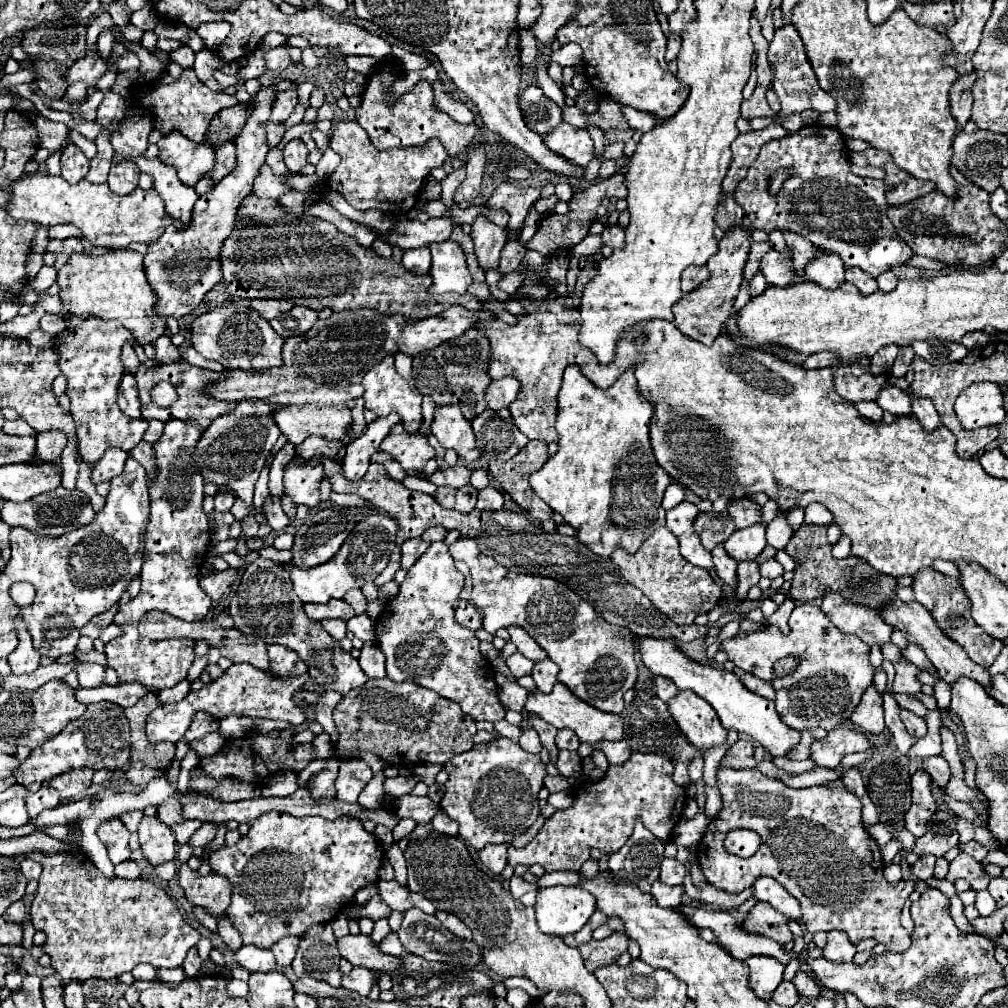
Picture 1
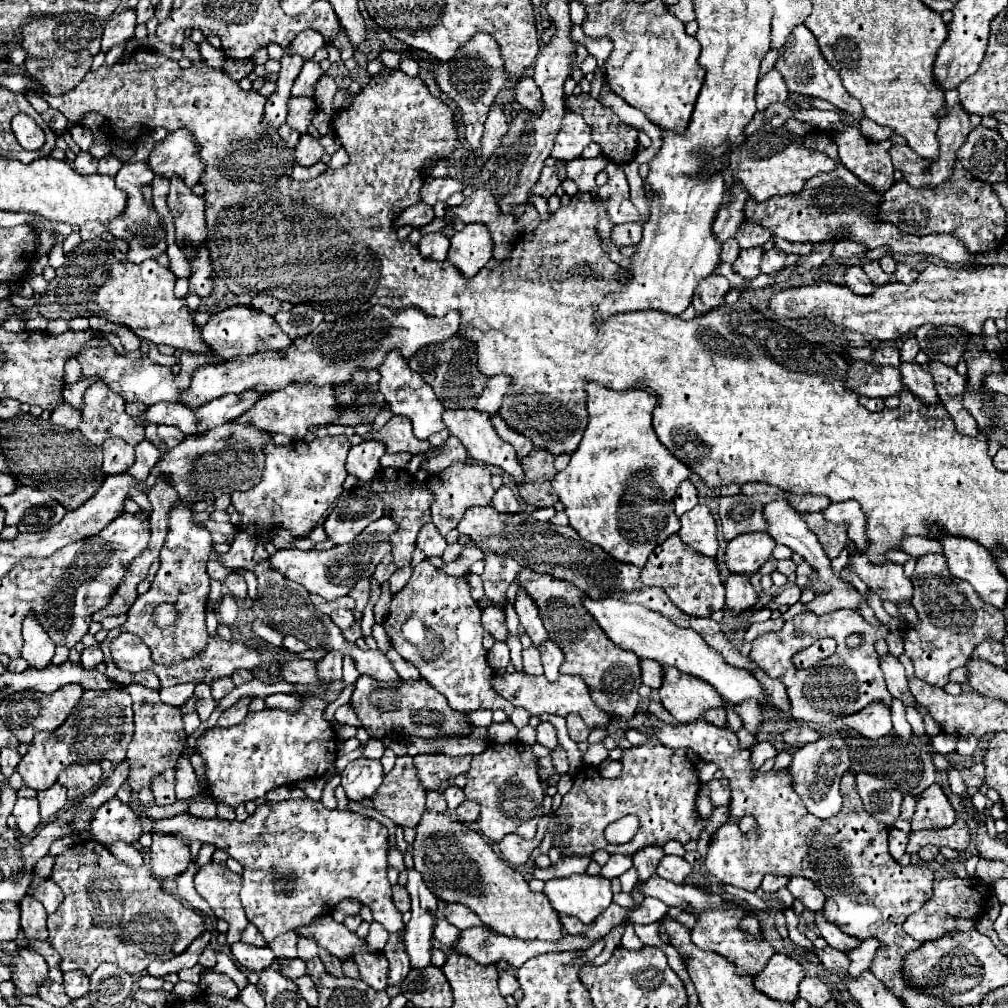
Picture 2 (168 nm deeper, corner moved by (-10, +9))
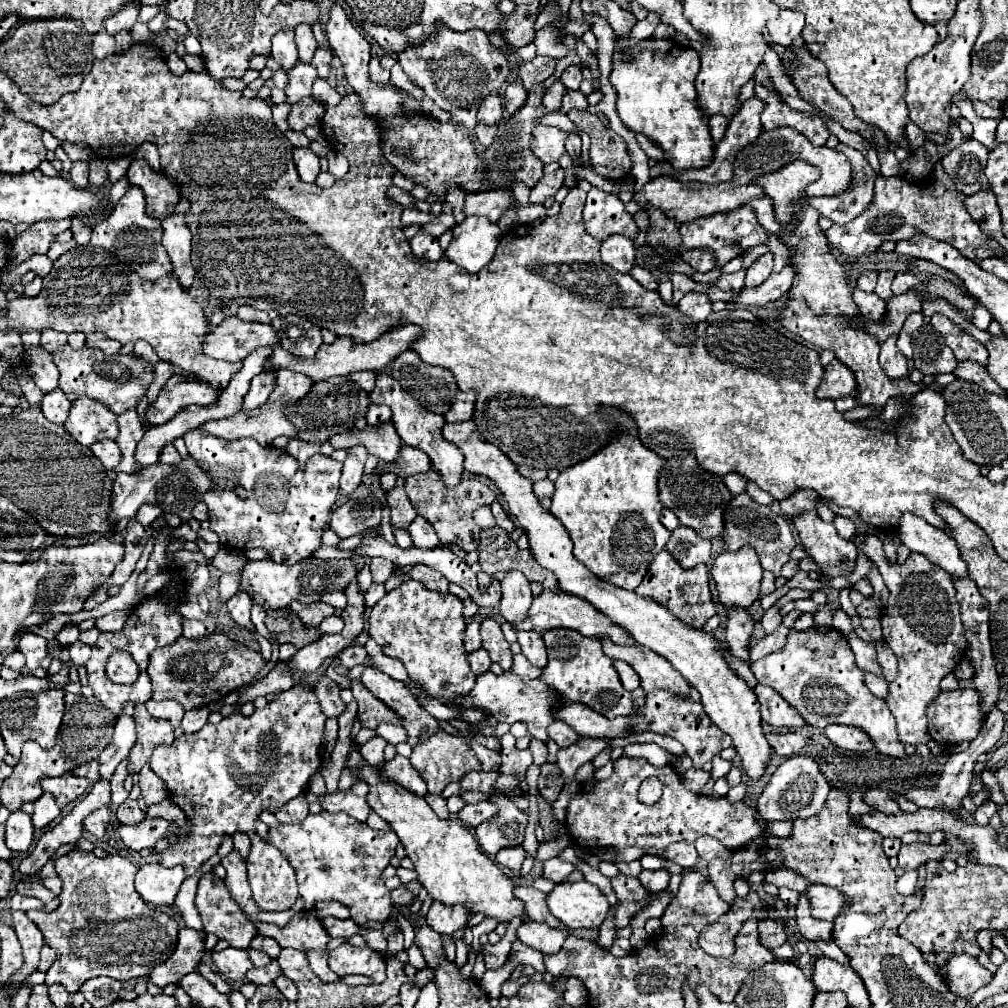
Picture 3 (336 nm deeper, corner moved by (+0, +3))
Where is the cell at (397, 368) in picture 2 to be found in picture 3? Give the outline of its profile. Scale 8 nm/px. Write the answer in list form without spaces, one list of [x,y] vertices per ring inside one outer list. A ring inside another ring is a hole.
[[[381,374],[377,378],[377,386],[375,390],[371,392],[371,402],[373,404],[387,404],[393,412],[393,424],[401,436],[401,440],[407,444],[407,446],[413,446],[413,448],[419,448],[423,450],[429,460],[431,460],[431,466],[433,470],[441,476],[441,482],[443,486],[447,488],[455,488],[459,482],[461,482],[461,474],[463,474],[463,454],[457,446],[453,446],[451,442],[447,442],[441,434],[441,428],[445,424],[445,418],[441,414],[433,414],[429,410],[425,410],[419,402],[415,402],[415,398],[411,398],[411,394],[407,394],[405,390],[401,390],[401,386],[397,384],[397,380],[393,380],[391,376],[387,374]]]

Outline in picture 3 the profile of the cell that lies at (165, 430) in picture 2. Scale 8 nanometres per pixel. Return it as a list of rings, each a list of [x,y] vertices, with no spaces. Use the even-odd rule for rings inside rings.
[[[167,444],[167,446],[163,448],[163,452],[161,452],[159,462],[163,462],[163,464],[179,464],[179,462],[181,462],[181,456],[179,456],[179,452],[175,450],[173,444]]]

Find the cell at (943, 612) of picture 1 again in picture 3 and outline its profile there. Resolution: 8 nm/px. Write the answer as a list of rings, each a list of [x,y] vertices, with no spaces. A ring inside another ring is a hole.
[[[869,536],[859,550],[863,550],[879,566],[889,588],[889,600],[881,614],[881,630],[883,640],[897,656],[897,676],[889,684],[887,694],[887,706],[897,722],[897,736],[903,744],[927,744],[931,736],[927,734],[925,710],[939,696],[941,678],[955,670],[967,646],[953,580],[945,570],[933,566],[919,552],[911,552],[903,564],[891,564],[877,536]]]

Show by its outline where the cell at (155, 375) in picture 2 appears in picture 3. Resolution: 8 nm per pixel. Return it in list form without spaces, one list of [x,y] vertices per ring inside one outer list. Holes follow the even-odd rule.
[[[69,344],[55,350],[53,362],[61,372],[59,378],[59,388],[65,392],[65,396],[73,402],[75,398],[87,396],[93,398],[101,404],[105,404],[111,412],[123,414],[129,408],[135,408],[137,402],[145,396],[149,384],[153,382],[153,366],[149,362],[143,362],[141,356],[135,354],[103,354],[97,348],[87,348],[83,346],[81,350],[73,350]],[[145,364],[145,366],[143,366]]]

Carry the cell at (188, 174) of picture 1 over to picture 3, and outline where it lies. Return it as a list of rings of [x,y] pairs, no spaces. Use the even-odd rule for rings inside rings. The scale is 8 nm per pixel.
[[[133,160],[127,170],[127,180],[129,184],[143,190],[147,202],[147,216],[153,216],[157,220],[167,218],[169,208],[173,208],[179,200],[177,184],[163,172],[151,170],[145,160]]]

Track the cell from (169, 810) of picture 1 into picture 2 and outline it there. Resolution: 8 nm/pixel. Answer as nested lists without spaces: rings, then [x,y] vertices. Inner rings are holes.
[[[165,770],[163,774],[159,774],[153,784],[151,790],[155,794],[155,802],[159,806],[167,806],[173,804],[177,800],[175,796],[175,770]]]

